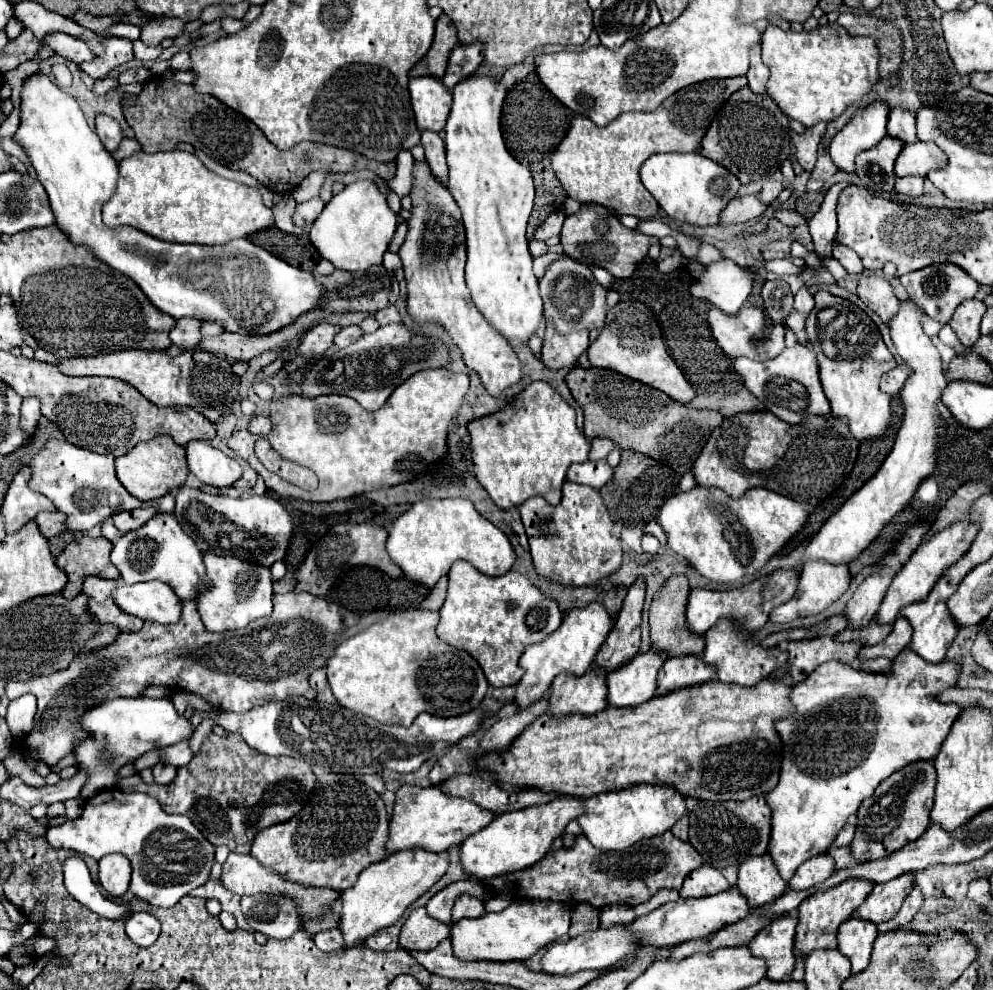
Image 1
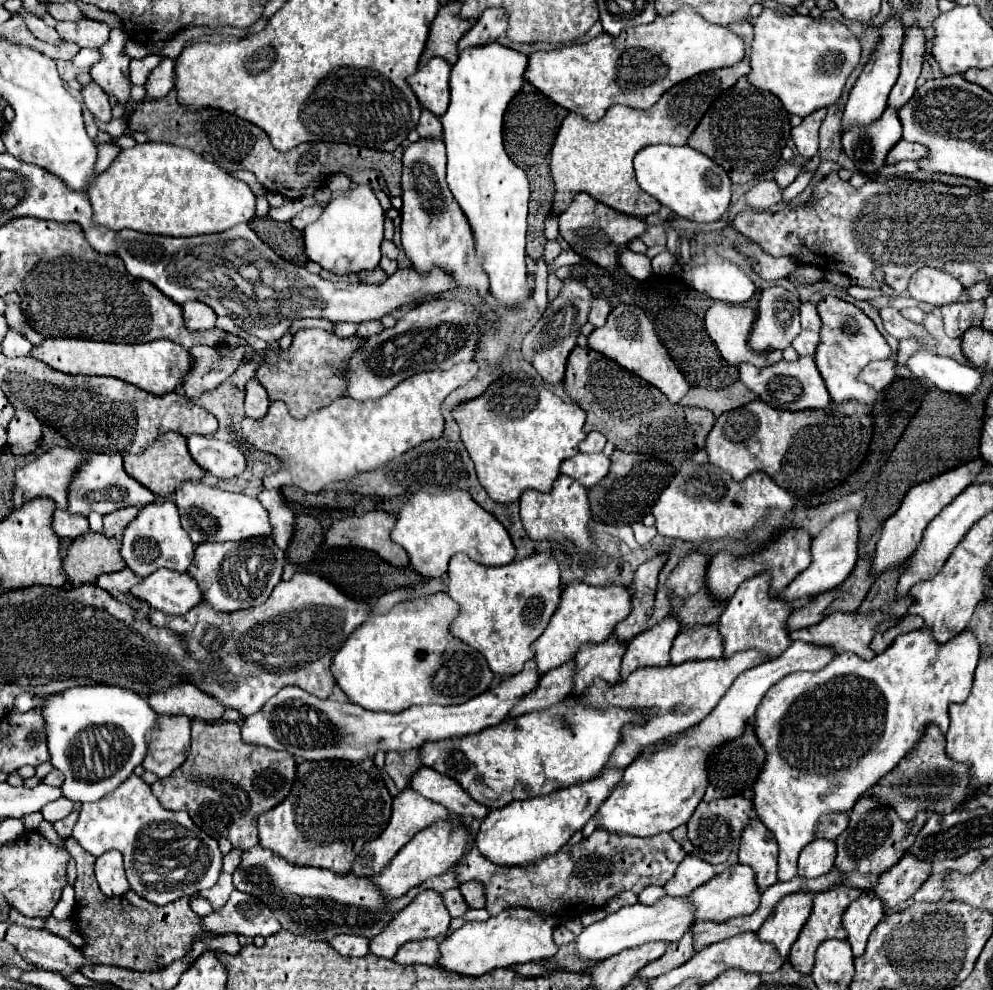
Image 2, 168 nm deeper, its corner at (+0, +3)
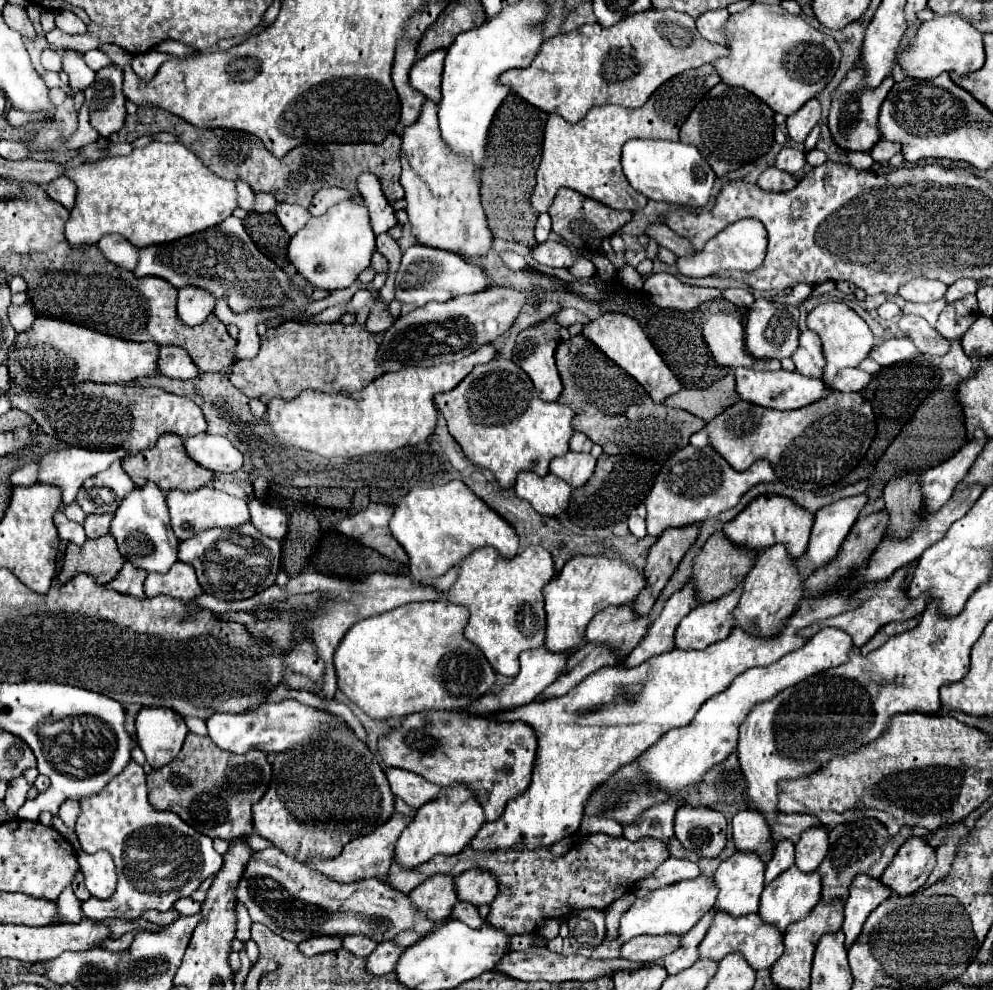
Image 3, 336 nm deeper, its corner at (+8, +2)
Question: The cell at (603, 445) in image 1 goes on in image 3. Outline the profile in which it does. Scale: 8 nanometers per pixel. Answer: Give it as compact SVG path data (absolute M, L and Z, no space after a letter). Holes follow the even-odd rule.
M573 433L571 441L569 441L569 449L571 449L571 451L583 451L583 453L589 453L591 447L593 447L593 443L591 443L589 437L585 437L583 433Z

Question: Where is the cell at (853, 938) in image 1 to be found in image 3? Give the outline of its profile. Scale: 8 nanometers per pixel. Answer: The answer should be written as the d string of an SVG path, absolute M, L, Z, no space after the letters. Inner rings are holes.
M867 875L855 877L849 889L849 897L845 899L845 921L843 921L843 931L845 931L845 947L849 949L855 939L861 933L861 927L869 913L891 895L891 889L881 883L881 879L873 879Z

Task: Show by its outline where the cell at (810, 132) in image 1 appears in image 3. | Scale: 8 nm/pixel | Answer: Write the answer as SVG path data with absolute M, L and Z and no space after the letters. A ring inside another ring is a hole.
M811 99L807 101L797 113L789 115L787 117L787 131L789 131L789 137L795 139L797 143L803 143L805 137L809 135L809 131L817 125L821 117L821 105L817 99Z

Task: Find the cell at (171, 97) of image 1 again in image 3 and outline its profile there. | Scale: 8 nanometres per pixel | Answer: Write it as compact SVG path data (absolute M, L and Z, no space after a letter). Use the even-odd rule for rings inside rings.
M139 107L135 115L129 115L125 127L119 133L109 137L111 143L131 143L141 135L153 133L173 133L181 139L181 143L193 151L213 173L223 179L237 181L239 177L247 181L253 193L271 193L277 201L295 203L301 207L309 207L313 195L323 187L341 187L353 193L357 201L357 177L363 171L371 171L379 177L383 193L387 199L397 201L403 199L403 187L399 183L401 177L401 163L399 163L399 149L401 137L391 133L383 143L329 143L329 145L301 145L291 149L283 159L273 157L265 145L249 133L227 131L227 129L199 129L181 117L159 109L159 107Z

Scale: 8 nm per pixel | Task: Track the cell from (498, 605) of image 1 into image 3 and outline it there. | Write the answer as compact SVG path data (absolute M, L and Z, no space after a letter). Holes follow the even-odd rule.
M529 545L513 559L505 559L499 557L493 547L483 547L457 563L457 567L461 573L449 589L447 601L465 605L471 611L465 637L485 653L497 673L515 677L519 673L519 653L545 643L545 609L541 589L555 577L549 551L539 545Z

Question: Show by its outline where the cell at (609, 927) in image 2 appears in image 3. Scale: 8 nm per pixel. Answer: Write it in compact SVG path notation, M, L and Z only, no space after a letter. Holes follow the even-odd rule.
M703 873L699 877L695 877L695 881L683 879L683 881L677 881L675 885L655 889L655 891L647 893L645 897L637 899L633 903L633 907L621 917L619 939L629 941L637 935L667 935L667 933L683 935L689 929L693 929L697 925L697 921L715 907L717 893L719 893L719 889L717 889L713 877L703 875Z

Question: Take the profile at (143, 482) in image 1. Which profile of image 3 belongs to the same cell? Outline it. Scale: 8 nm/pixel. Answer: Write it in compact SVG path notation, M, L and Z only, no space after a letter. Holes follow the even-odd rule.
M167 433L163 435L155 447L139 451L137 455L131 455L127 459L123 459L123 469L125 473L131 477L131 481L139 487L145 485L147 481L155 481L155 485L159 485L161 491L171 491L171 489L181 489L181 491L195 491L199 487L211 485L213 481L213 473L201 465L197 465L185 451L183 447L183 439L179 435Z

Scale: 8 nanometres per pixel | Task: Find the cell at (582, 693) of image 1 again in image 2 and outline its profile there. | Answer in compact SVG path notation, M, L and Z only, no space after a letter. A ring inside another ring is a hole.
M605 640L603 644L583 644L583 648L579 648L577 656L575 656L575 674L573 674L573 696L583 696L585 690L597 680L605 680L607 684L615 684L619 680L619 666L621 666L621 658L625 652L625 644L615 644L615 640Z

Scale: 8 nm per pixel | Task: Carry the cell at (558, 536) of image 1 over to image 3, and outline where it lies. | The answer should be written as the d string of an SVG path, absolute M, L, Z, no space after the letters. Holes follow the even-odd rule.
M521 471L515 483L515 493L517 497L529 501L539 515L555 517L567 509L571 487L553 473L537 477L531 471Z

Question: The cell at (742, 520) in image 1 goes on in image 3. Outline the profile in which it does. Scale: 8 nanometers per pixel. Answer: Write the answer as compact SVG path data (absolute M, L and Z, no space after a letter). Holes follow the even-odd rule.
M709 443L701 449L687 445L671 455L651 487L645 505L647 505L647 533L659 537L667 527L685 527L691 523L701 523L709 517L715 517L731 507L735 507L745 491L761 481L773 481L775 473L767 459L755 461L745 471L735 471Z

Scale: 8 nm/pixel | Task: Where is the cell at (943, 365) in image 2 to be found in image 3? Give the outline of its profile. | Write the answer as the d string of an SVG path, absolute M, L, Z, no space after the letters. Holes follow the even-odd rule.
M889 337L881 341L879 345L875 345L869 357L877 361L879 365L887 367L887 365L901 363L901 361L915 361L921 357L921 353L917 351L917 347L913 345L909 337Z

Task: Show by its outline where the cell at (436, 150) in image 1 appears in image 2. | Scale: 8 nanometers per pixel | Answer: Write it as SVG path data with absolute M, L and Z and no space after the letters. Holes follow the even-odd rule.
M421 112L421 120L417 124L417 132L421 138L441 138L443 136L443 128L441 128L441 120L437 116L433 116L431 112Z

